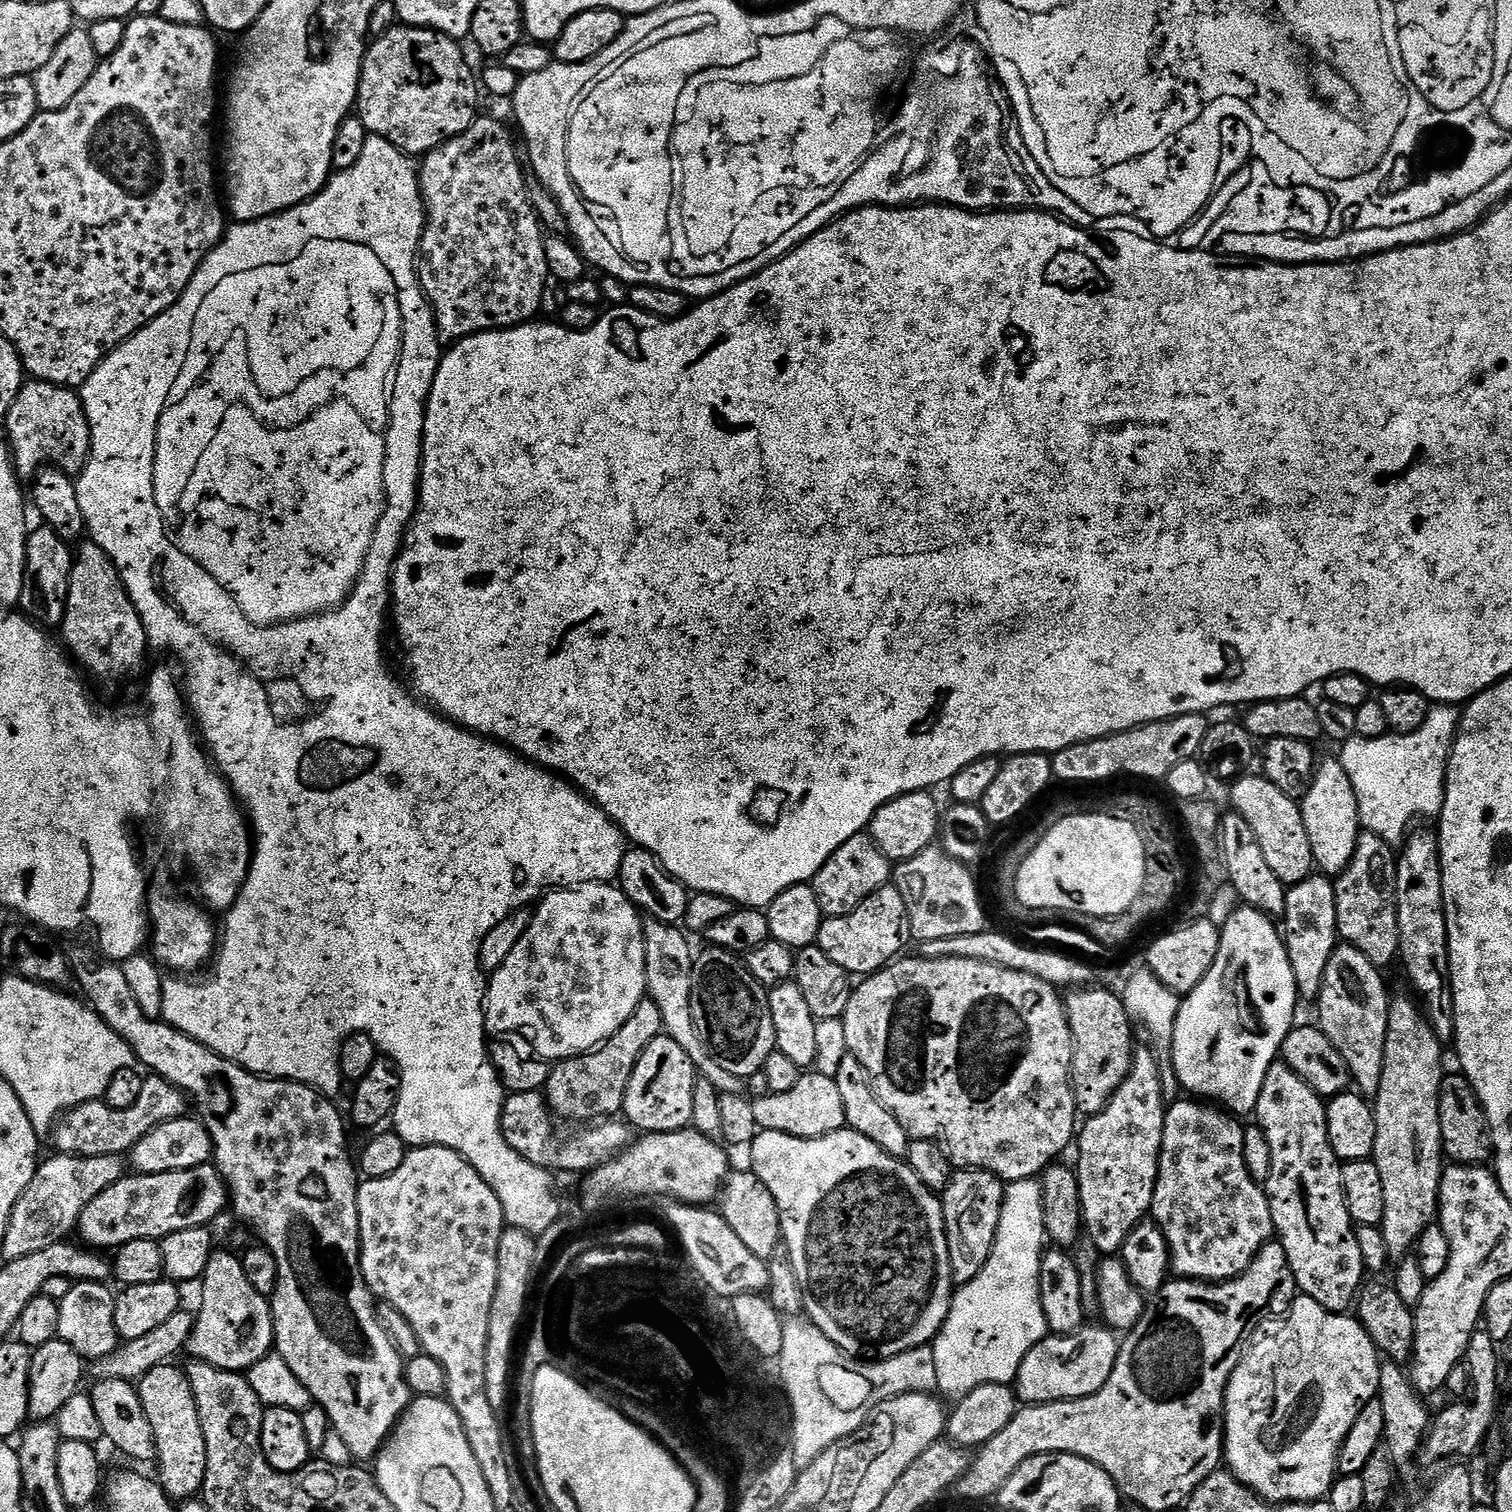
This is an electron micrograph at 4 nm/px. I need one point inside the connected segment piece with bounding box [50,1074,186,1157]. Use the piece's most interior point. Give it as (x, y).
(93, 1129)

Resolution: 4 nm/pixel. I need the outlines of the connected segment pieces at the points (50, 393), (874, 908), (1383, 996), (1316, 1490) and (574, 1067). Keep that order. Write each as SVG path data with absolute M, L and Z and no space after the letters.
M29 379L10 406L6 423L10 460L21 477L32 478L45 466L59 468L67 474L78 474L83 470L88 459L90 430L84 406L73 389Z
M895 886L879 888L873 896L867 898L858 907L845 916L829 916L821 919L820 933L816 944L832 959L837 966L842 966L853 977L871 976L892 963L901 955L900 947L906 940L906 917L908 911Z
M1343 942L1337 943L1336 949L1330 954L1330 962L1326 962L1326 974L1322 974L1320 991L1314 1000L1316 1012L1320 1015L1318 1026L1324 1031L1326 1038L1334 1042L1334 1050L1342 1054L1351 1083L1357 1084L1355 1087L1364 1094L1374 1094L1378 1090L1378 1082L1382 1080L1382 1058L1388 1029L1390 991L1388 992L1380 976L1383 976L1381 969L1374 967L1370 958L1362 954L1362 950Z
M1300 1294L1297 1295L1297 1297L1297 1300L1289 1306L1288 1313L1286 1313L1285 1316L1281 1318L1281 1320L1274 1321L1273 1324L1265 1330L1265 1332L1258 1333L1257 1336L1253 1338L1252 1345L1250 1345L1248 1349L1245 1347L1243 1351L1239 1353L1239 1356L1241 1355L1240 1361L1238 1361L1236 1365L1234 1363L1231 1365L1228 1374L1228 1382L1224 1386L1224 1406L1222 1409L1222 1417L1224 1416L1224 1432L1222 1431L1223 1463L1226 1465L1227 1471L1231 1473L1231 1475L1235 1476L1241 1484L1245 1484L1251 1490L1251 1492L1256 1493L1256 1495L1259 1496L1261 1500L1266 1500L1270 1504L1297 1504L1298 1502L1322 1500L1327 1497L1328 1491L1332 1489L1333 1480L1337 1479L1338 1476L1336 1471L1336 1459L1340 1453L1342 1442L1346 1438L1346 1434L1350 1434L1350 1426L1354 1426L1354 1422L1358 1418L1358 1414L1360 1413L1361 1408L1363 1408L1365 1404L1373 1403L1374 1397L1377 1395L1380 1386L1380 1369L1382 1367L1382 1360L1377 1353L1375 1346L1372 1344L1371 1338L1368 1337L1366 1330L1360 1324L1359 1319L1357 1319L1357 1317L1352 1314L1341 1314L1339 1312L1331 1312L1330 1310L1326 1310L1322 1306L1318 1306L1318 1302L1314 1302L1314 1298L1310 1298L1309 1296Z
M643 999L640 1005L626 1018L626 1022L613 1036L605 1040L603 1045L593 1051L572 1056L569 1060L561 1060L549 1071L548 1081L542 1089L542 1095L548 1101L549 1109L553 1117L564 1120L580 1120L576 1122L588 1122L593 1119L596 1112L596 1103L600 1095L607 1090L607 1080L616 1076L616 1063L619 1060L634 1062L640 1056L644 1047L655 1036L661 1035L662 1025L660 1015L655 1003L650 999Z

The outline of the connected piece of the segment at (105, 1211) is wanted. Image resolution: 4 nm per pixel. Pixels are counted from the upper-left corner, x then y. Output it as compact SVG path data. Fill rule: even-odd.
M206 1163L200 1168L191 1172L167 1172L166 1174L150 1174L149 1176L141 1175L140 1180L128 1180L122 1178L116 1184L111 1184L106 1190L102 1190L100 1196L94 1197L91 1204L85 1206L82 1213L84 1219L84 1240L83 1243L88 1246L100 1246L96 1244L112 1244L111 1246L119 1246L130 1242L133 1238L163 1238L170 1235L172 1232L177 1232L180 1228L202 1228L205 1227L204 1220L212 1220L220 1212L220 1196L222 1200L222 1181L219 1172L215 1171L211 1163Z

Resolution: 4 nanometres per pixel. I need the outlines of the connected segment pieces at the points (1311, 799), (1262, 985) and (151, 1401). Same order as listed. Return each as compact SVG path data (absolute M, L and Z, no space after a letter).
M1339 759L1324 760L1321 764L1319 761L1315 765L1314 775L1307 785L1306 791L1299 801L1299 805L1302 822L1306 826L1306 838L1310 840L1310 850L1312 851L1315 867L1329 878L1339 876L1342 870L1346 870L1350 858L1354 858L1354 846L1358 842L1362 831L1358 804L1354 798L1354 790L1350 786L1350 778L1346 774L1344 767L1341 766Z
M1249 906L1237 907L1229 913L1225 924L1219 927L1218 954L1210 970L1198 986L1179 1001L1176 1020L1170 1029L1172 1068L1176 1071L1177 1082L1188 1091L1185 1093L1215 1102L1232 1114L1255 1113L1258 1094L1262 1094L1262 1082L1270 1066L1277 1063L1286 1034L1297 1023L1296 979L1281 929L1277 925L1275 928L1272 922L1271 915Z
M169 1362L167 1364L159 1364L158 1367L152 1368L146 1373L145 1376L140 1377L138 1381L138 1391L140 1393L140 1402L142 1404L142 1410L146 1414L146 1418L150 1424L150 1430L154 1434L154 1446L156 1447L156 1458L154 1461L154 1467L160 1471L158 1475L158 1483L161 1491L168 1496L168 1499L173 1502L183 1502L185 1500L191 1500L203 1489L204 1486L204 1475L206 1474L206 1440L202 1438L202 1428L200 1426L200 1419L198 1418L198 1406L194 1402L194 1394L190 1390L190 1382L187 1376L184 1375L183 1371L179 1367L175 1368L175 1363Z

